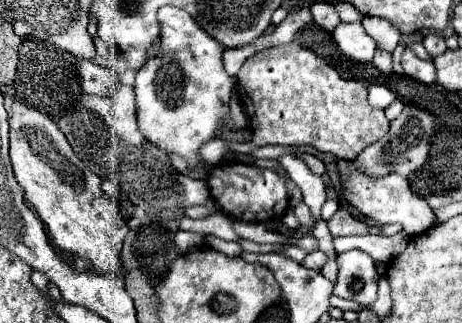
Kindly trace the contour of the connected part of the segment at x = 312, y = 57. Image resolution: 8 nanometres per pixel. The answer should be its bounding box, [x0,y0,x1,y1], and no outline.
[237,43,389,161]

